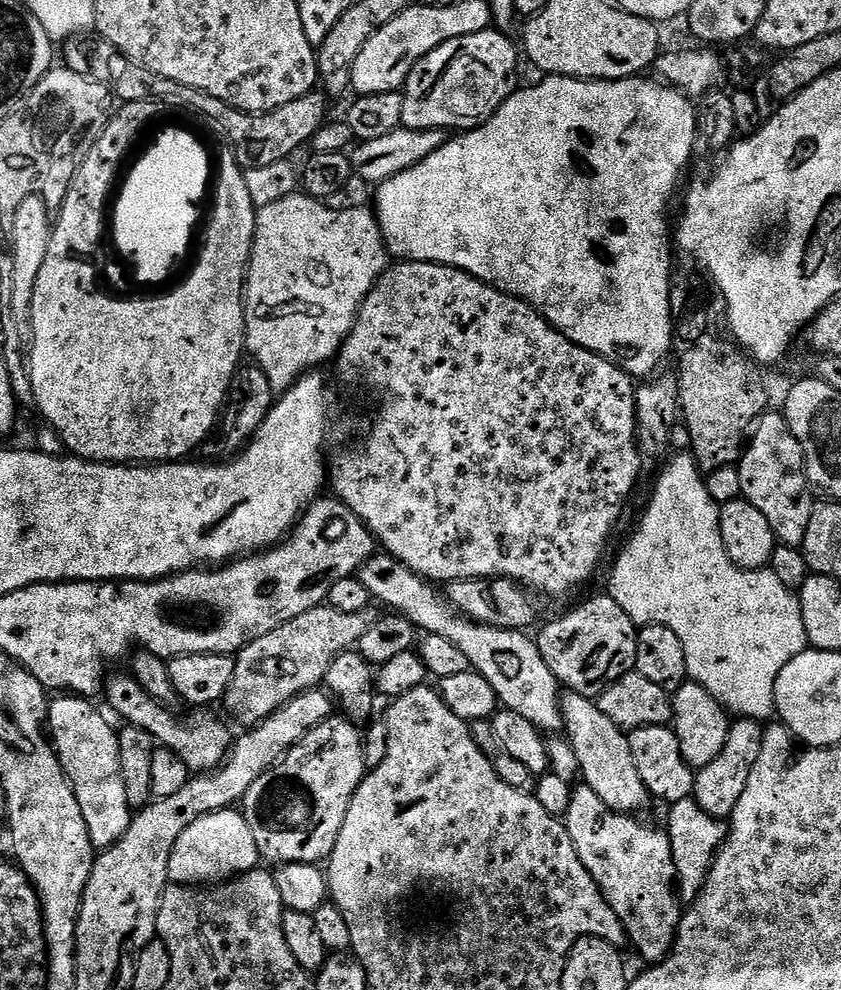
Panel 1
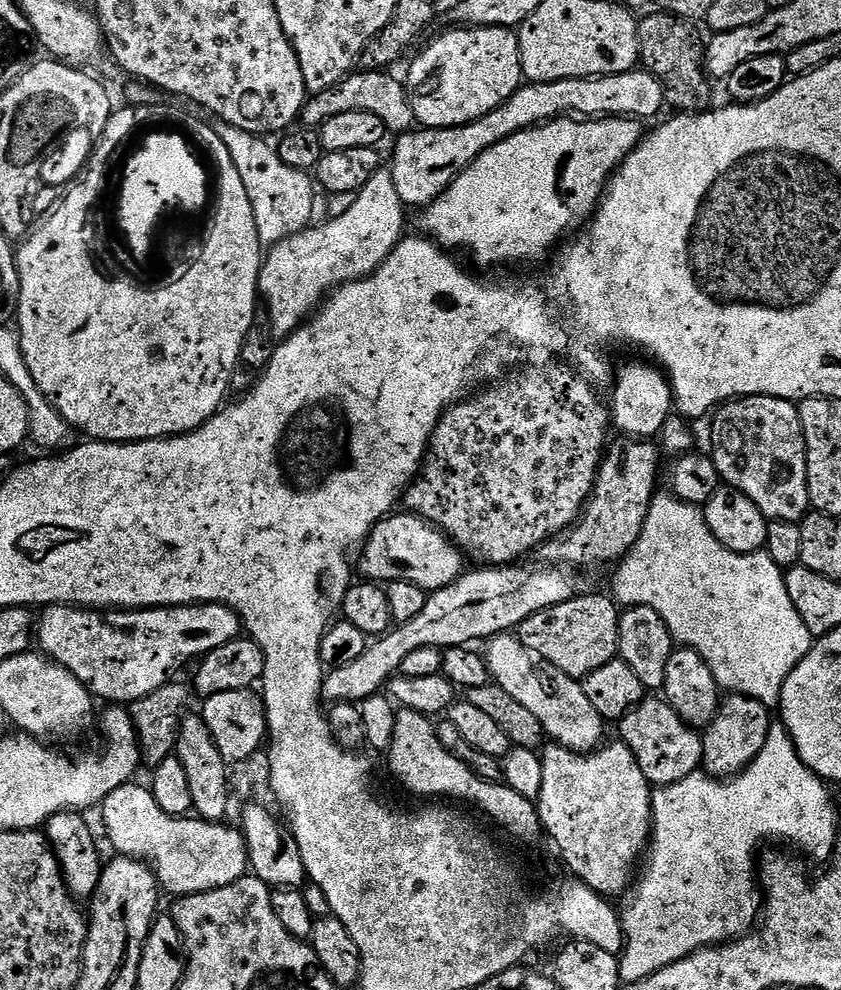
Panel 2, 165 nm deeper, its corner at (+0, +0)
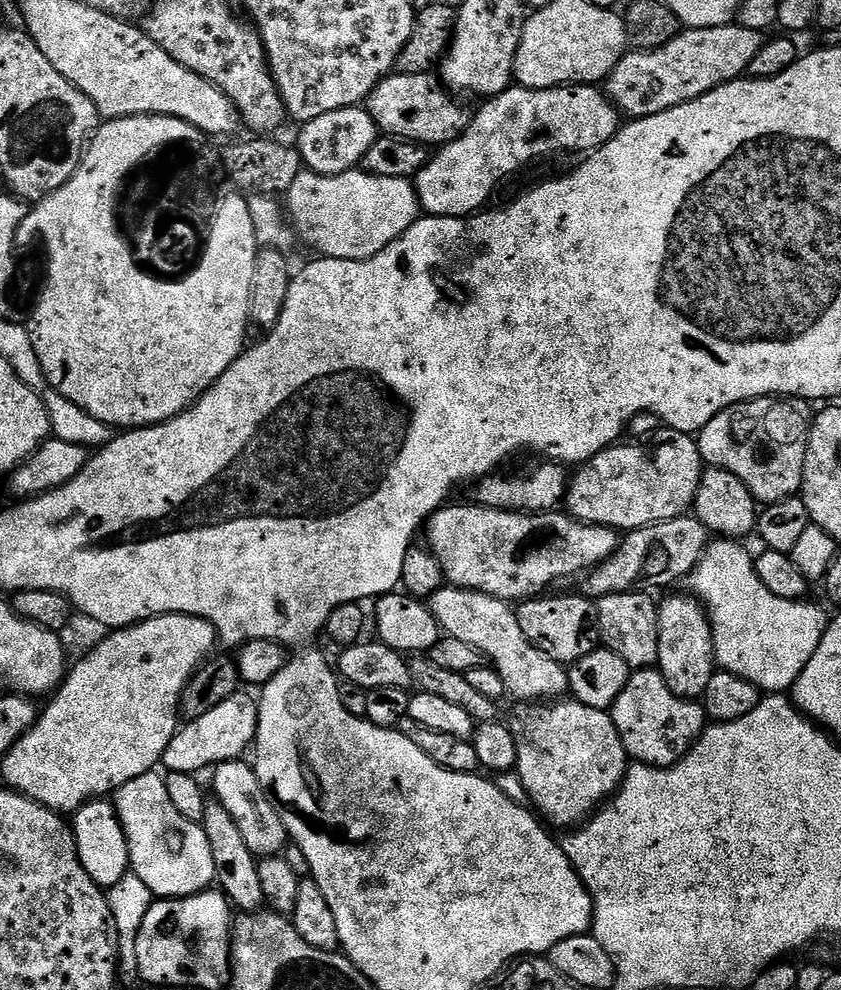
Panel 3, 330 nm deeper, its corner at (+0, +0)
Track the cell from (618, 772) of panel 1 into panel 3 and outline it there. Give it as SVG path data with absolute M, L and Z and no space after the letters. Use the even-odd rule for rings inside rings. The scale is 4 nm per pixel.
M445 586L432 595L430 607L440 623L441 633L474 646L486 657L487 663L502 678L509 697L517 696L515 699L520 702L552 702L569 695L568 668L550 658L550 654L542 654L542 650L522 634L511 603L474 590Z

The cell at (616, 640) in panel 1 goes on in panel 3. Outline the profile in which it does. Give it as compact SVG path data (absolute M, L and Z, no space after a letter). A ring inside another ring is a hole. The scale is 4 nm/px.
M583 594L551 596L523 601L515 609L518 626L522 626L522 634L526 634L526 638L530 638L530 642L538 646L542 654L550 654L550 658L560 664L571 666L574 661L586 658L586 654L590 654L600 644L596 600Z

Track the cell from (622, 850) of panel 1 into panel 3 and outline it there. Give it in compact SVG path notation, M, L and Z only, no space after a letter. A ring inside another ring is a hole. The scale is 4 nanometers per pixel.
M560 698L555 702L520 702L515 706L510 719L514 746L518 746L514 772L520 777L525 797L536 803L541 812L539 815L553 829L572 830L583 825L605 801L615 797L630 767L628 751L622 746L622 738L618 738L611 715L571 698Z

